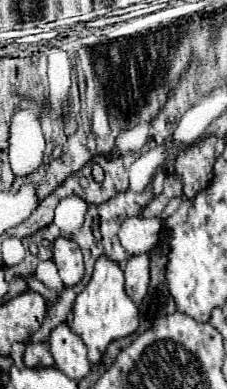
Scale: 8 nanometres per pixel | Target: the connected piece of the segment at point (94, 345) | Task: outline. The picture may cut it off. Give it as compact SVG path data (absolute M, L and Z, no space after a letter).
M100 257L94 265L94 273L90 283L84 287L84 291L76 297L74 303L74 321L70 329L84 341L88 347L88 359L90 363L100 363L106 347L114 339L122 339L132 335L138 329L138 307L124 291L124 273L118 267L118 263Z

